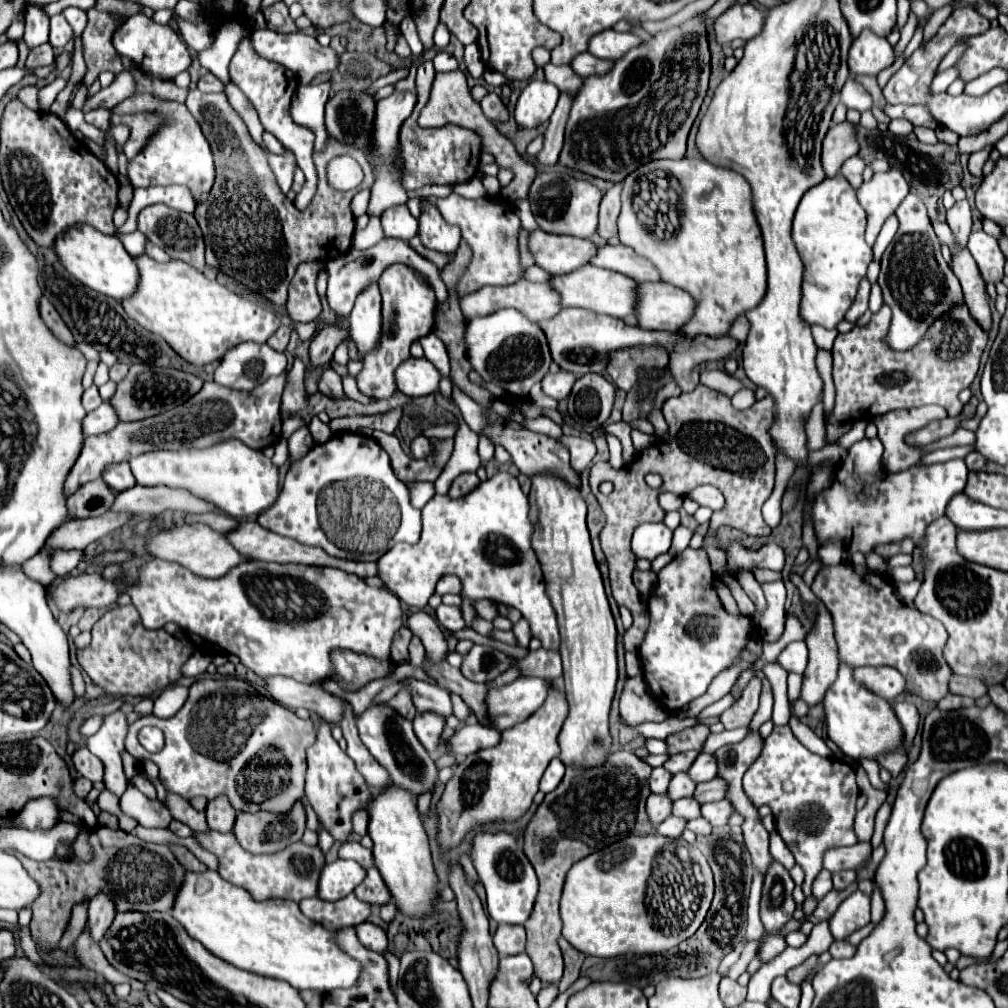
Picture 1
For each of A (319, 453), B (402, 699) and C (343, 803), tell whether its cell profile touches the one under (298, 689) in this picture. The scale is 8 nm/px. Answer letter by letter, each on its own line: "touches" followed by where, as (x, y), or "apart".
A: apart
B: apart
C: touches (326, 721)

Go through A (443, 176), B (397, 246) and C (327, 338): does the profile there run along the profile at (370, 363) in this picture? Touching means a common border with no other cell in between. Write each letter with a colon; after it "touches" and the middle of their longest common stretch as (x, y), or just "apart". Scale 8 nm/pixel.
A: apart
B: touches (394, 263)
C: apart

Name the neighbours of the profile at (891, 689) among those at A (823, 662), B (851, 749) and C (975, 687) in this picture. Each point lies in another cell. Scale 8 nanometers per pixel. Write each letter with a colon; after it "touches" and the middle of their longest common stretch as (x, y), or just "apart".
A: apart
B: touches (869, 688)
C: apart

